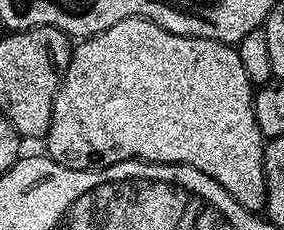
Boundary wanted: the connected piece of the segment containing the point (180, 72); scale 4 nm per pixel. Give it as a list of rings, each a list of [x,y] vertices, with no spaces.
[[[144,17],[123,19],[123,23],[115,23],[115,27],[107,27],[107,31],[96,33],[94,37],[86,37],[76,42],[75,48],[69,54],[69,66],[65,76],[61,78],[61,86],[57,89],[57,98],[53,100],[53,122],[49,128],[47,138],[47,156],[55,163],[66,165],[69,169],[85,169],[85,161],[89,157],[97,157],[97,161],[110,161],[111,164],[124,161],[151,161],[155,165],[186,165],[195,167],[195,171],[203,171],[227,195],[248,209],[250,213],[260,214],[265,208],[265,176],[263,175],[263,151],[266,138],[261,136],[259,123],[255,123],[253,110],[253,95],[255,86],[249,80],[247,71],[243,71],[243,59],[239,59],[236,48],[225,45],[221,41],[212,41],[202,37],[184,37],[175,35],[154,21],[147,21]]]

